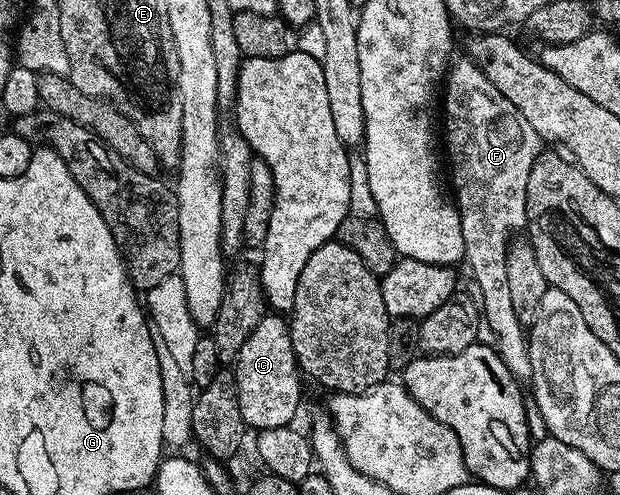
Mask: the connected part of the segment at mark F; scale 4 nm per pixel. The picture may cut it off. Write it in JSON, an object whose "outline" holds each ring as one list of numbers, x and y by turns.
{"outline":[[469,57,455,62,449,68,444,80,444,111,446,107,446,143,444,139,444,155,450,158,448,175,454,178,452,199,460,213,460,229,464,233,465,266,470,266,470,275,482,294,480,311,484,316,484,323,490,326,494,334,492,346,498,356,504,361,515,379,529,380,532,373,532,361,528,346,528,335,523,326,518,323,516,313,513,312,511,294,508,293,507,262,508,251,512,242,513,231,527,226,526,222,526,194,528,193,528,173,532,173,532,165,540,154,540,140,536,129,524,121,522,114,488,81,488,77,477,63]]}

